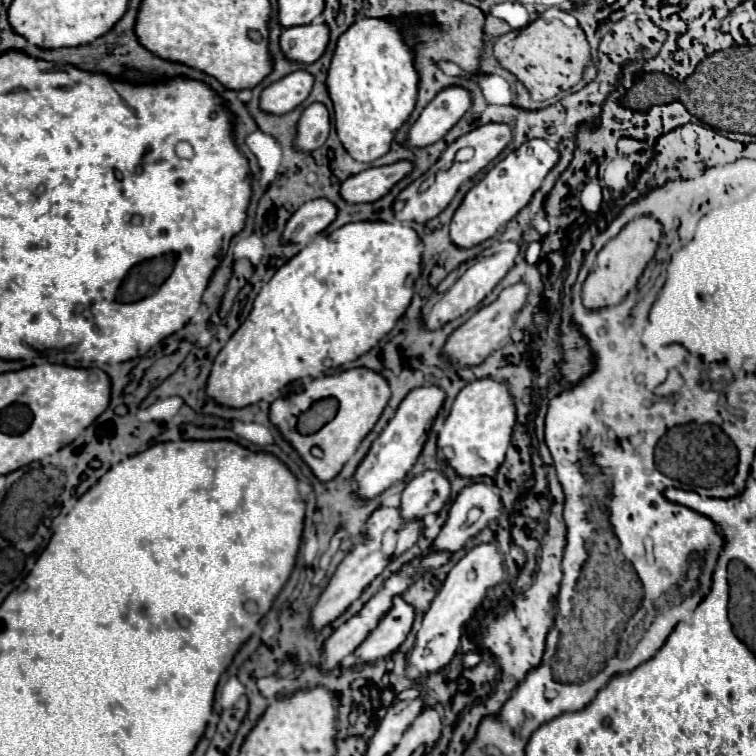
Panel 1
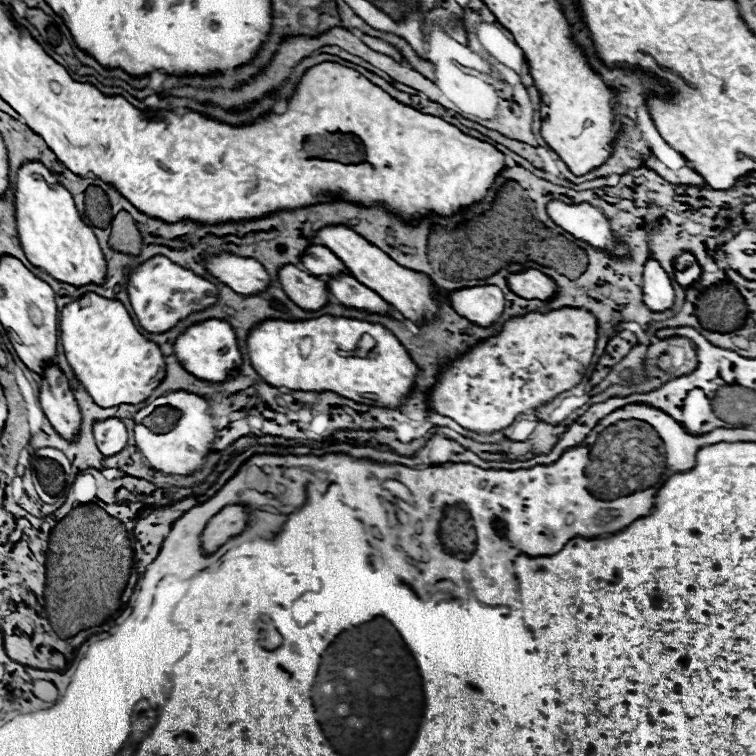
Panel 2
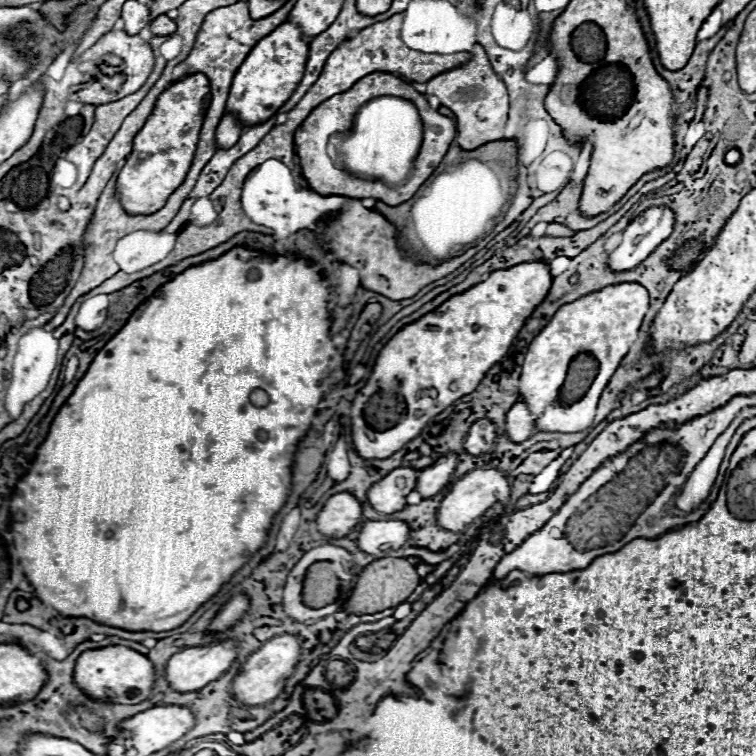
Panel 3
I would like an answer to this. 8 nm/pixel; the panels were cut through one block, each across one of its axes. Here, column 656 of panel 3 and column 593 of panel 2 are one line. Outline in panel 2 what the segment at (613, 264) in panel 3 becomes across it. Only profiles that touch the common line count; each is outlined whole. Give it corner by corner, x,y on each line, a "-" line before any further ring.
550,200
546,204
546,212
554,224
568,230
574,238
580,238
598,250
608,250
614,256
626,254
626,248
614,242
608,218
588,202
566,204
560,200

